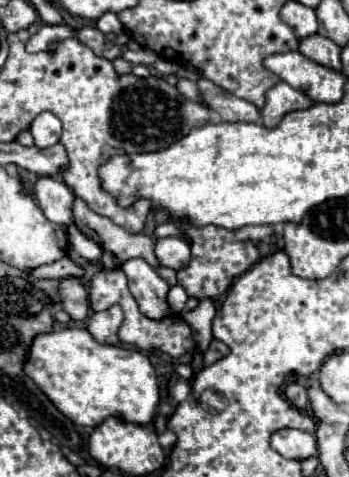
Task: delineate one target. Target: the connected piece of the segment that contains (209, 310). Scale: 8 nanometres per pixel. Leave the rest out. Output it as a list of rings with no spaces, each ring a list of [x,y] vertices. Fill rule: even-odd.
[[[212,298],[200,300],[200,304],[192,312],[182,314],[182,318],[184,318],[184,322],[188,322],[200,350],[206,350],[210,340],[212,340],[212,318],[214,318],[214,314],[216,314],[216,304]]]

